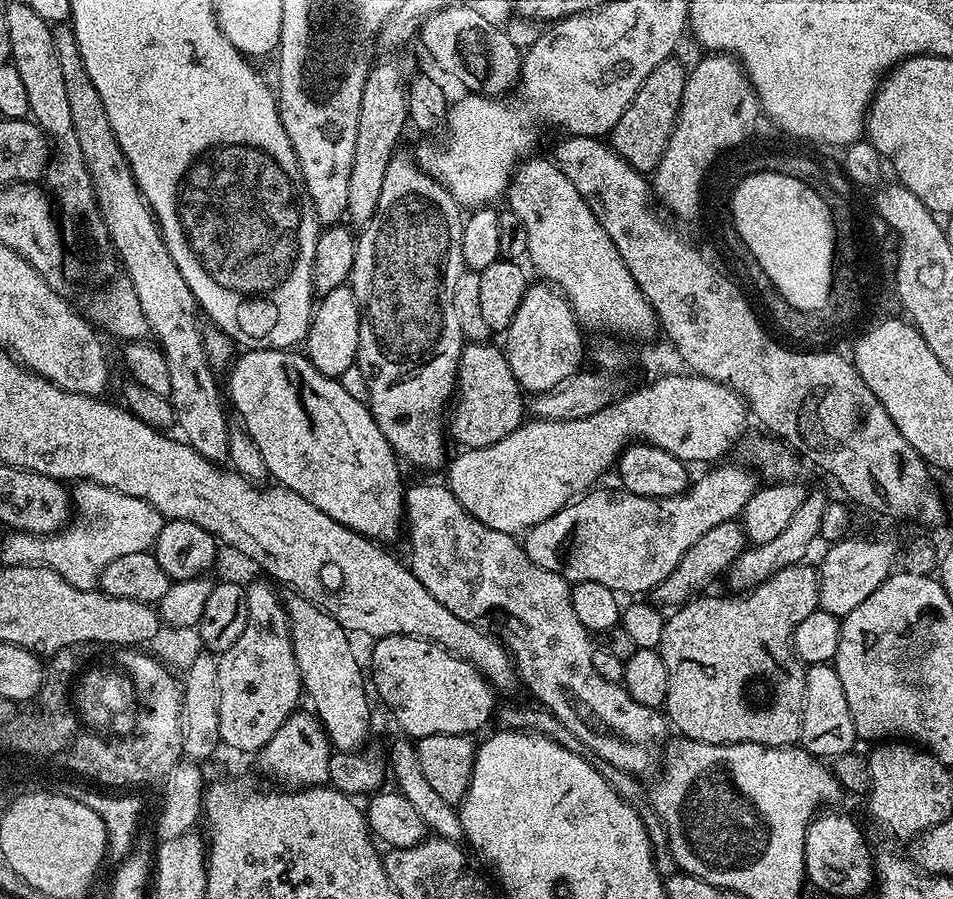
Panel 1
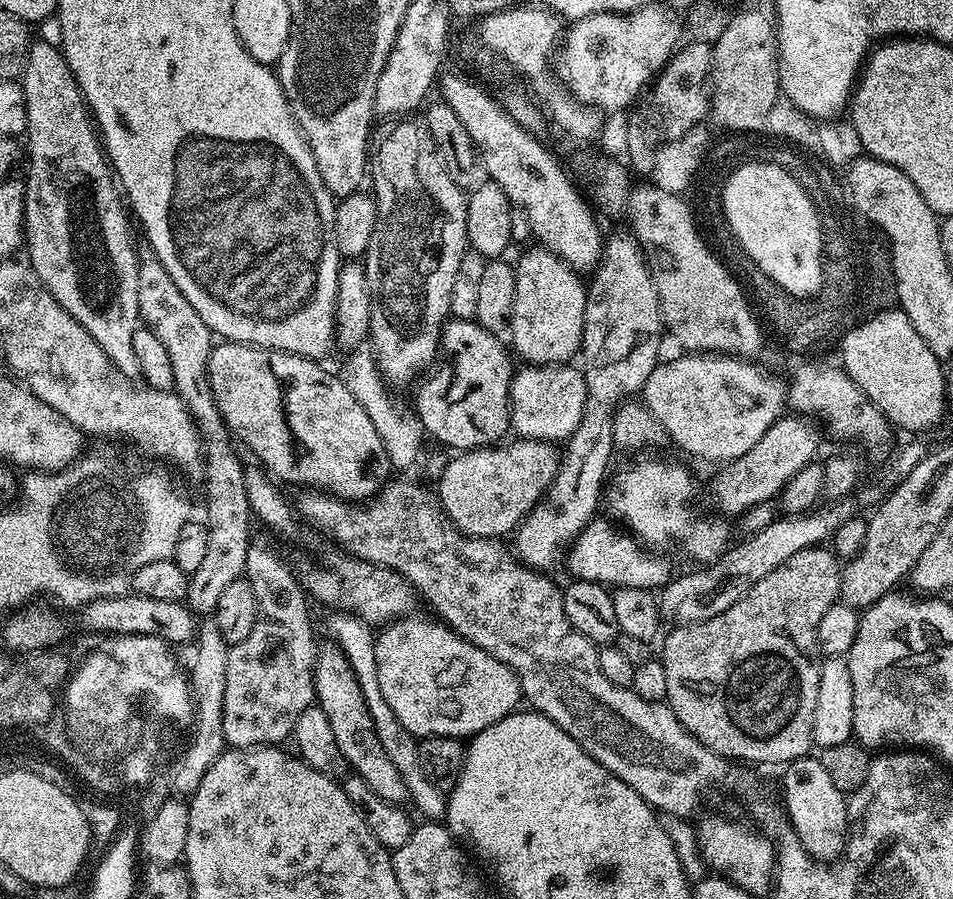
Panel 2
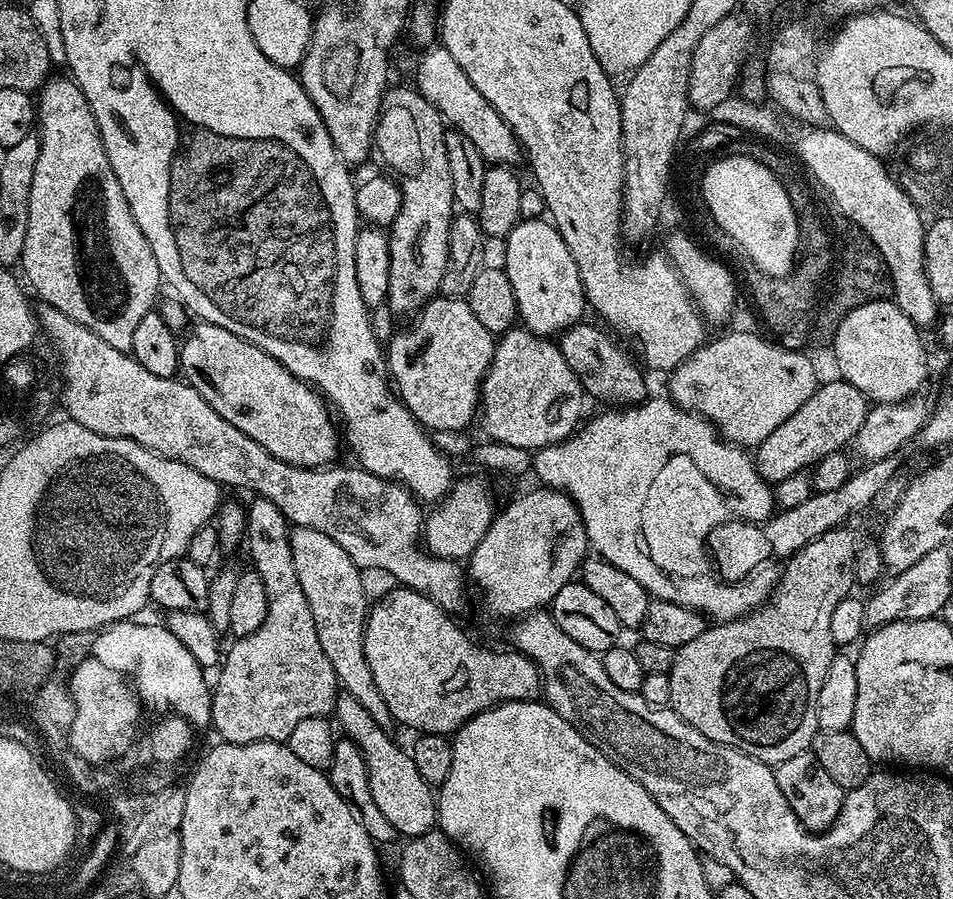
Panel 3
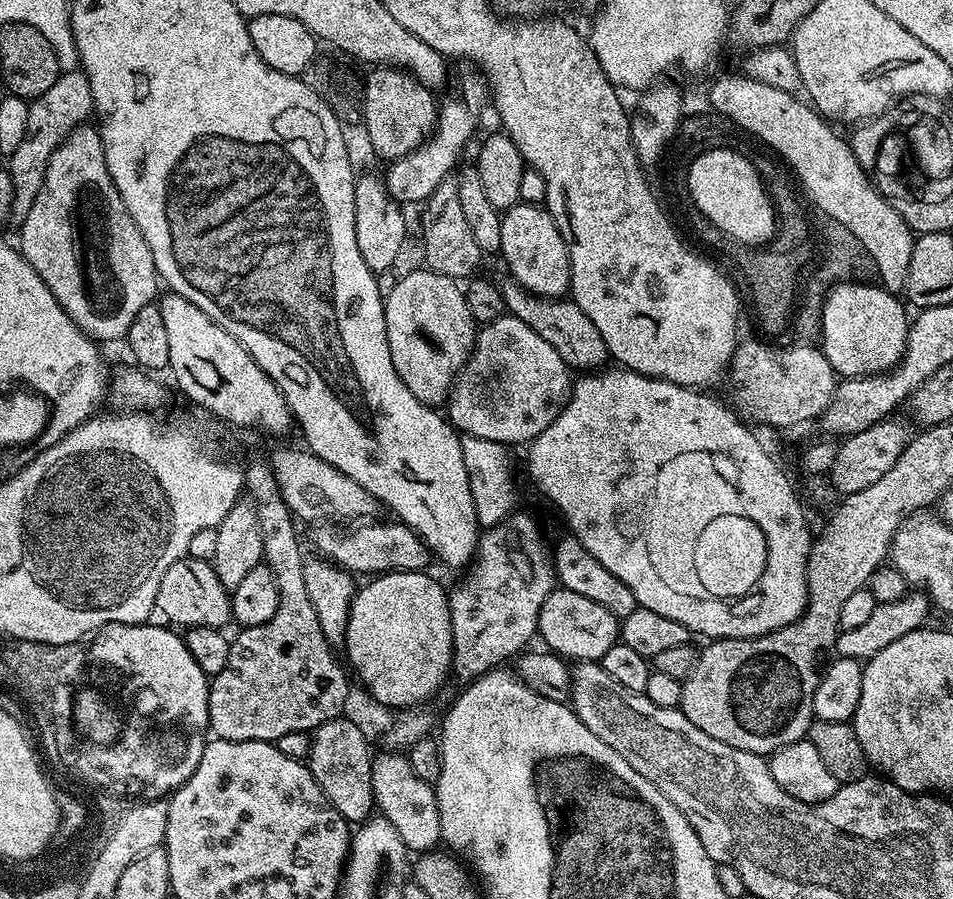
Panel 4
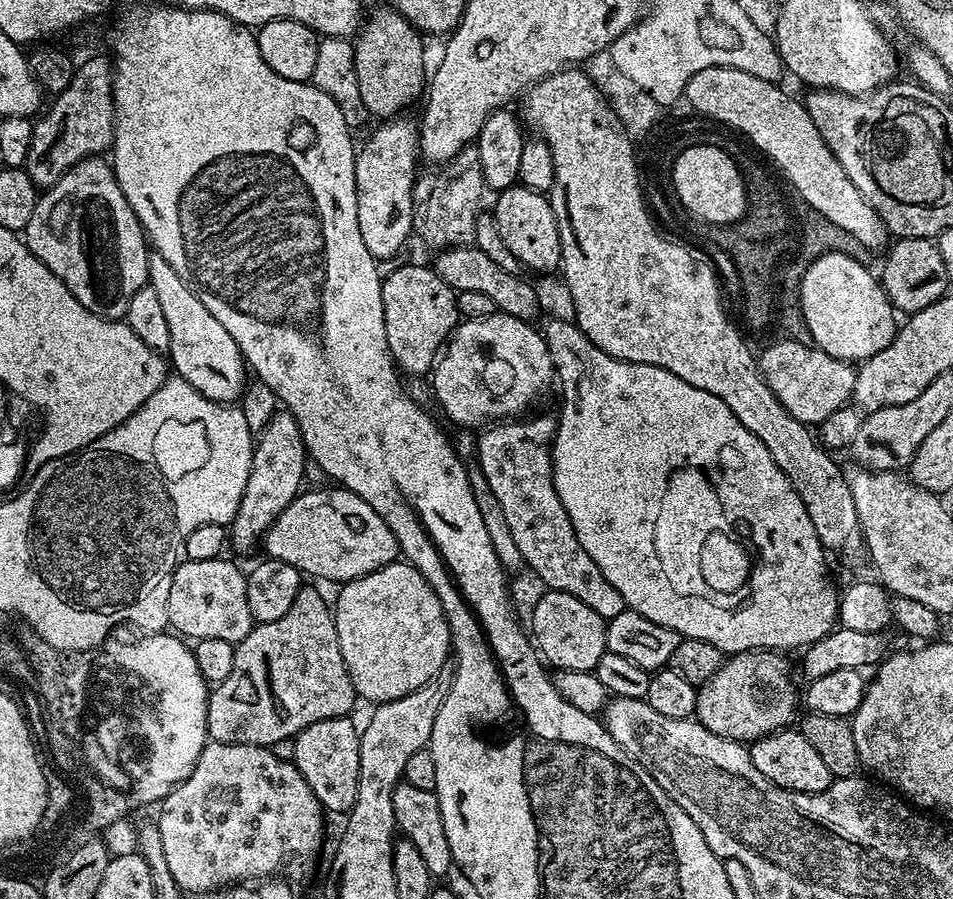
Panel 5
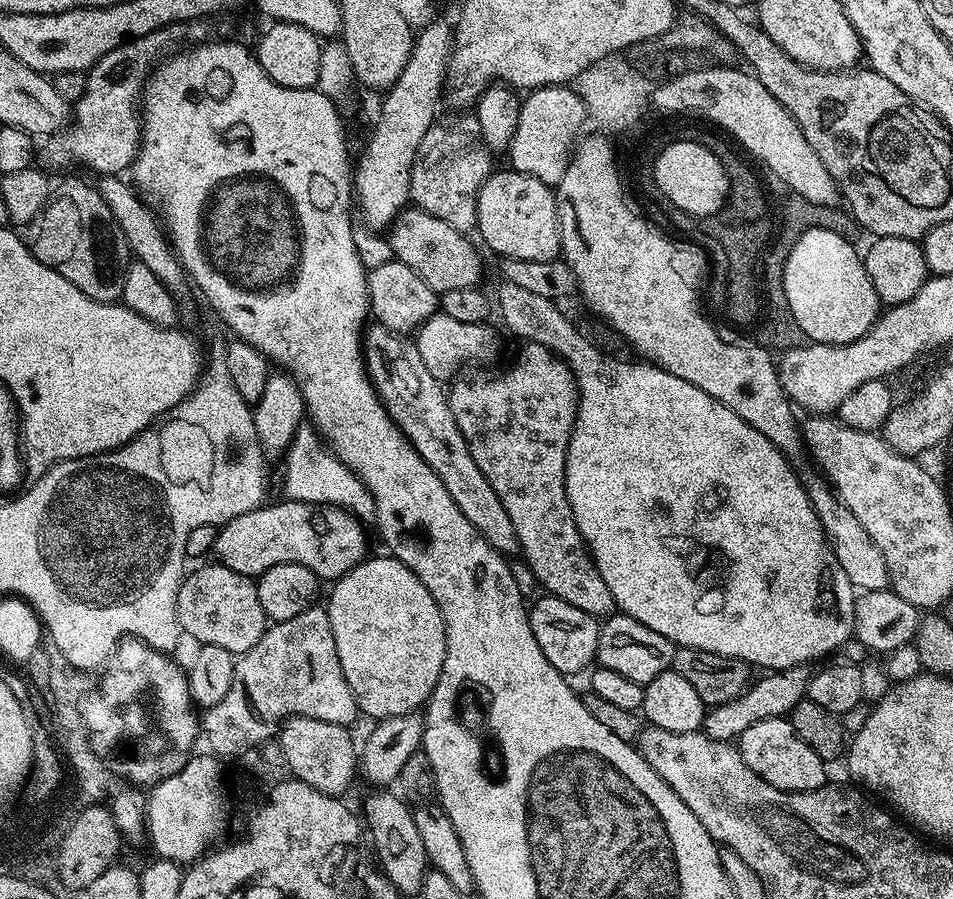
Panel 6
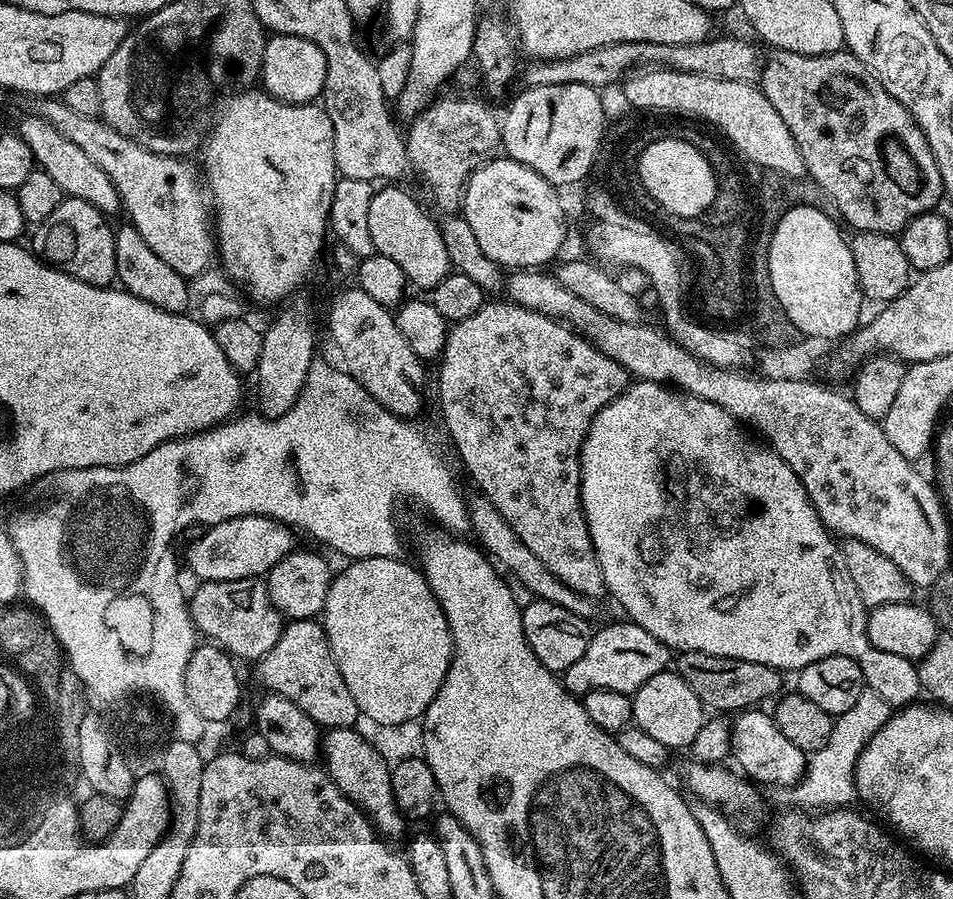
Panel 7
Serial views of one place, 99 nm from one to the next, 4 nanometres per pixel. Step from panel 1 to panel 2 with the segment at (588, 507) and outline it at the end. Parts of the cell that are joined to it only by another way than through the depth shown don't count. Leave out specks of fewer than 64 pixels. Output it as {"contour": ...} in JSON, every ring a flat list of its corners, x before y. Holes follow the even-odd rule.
{"contour":[[785,414,762,434,759,442,746,450,742,458,727,461,724,468,716,476,712,484,712,500,724,512,729,512,732,518,748,508,757,506,767,500,776,500,784,491,784,487,795,478,798,470,813,463,820,452,820,432,811,419,799,414],[592,519,567,549,566,568,573,572,571,575,577,580,602,584,612,590,626,586,653,590,663,588,670,579,667,562,662,557,655,556,652,553,655,551,649,550,627,531,619,532,618,529,612,528,611,519,600,519]]}

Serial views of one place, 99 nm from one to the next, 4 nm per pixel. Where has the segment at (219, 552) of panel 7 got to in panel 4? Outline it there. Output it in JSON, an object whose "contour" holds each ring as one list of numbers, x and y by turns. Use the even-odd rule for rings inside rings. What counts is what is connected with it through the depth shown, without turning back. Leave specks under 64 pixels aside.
{"contour":[[364,522,361,528,356,528,353,532,339,532,338,529,332,528,336,526,320,526,315,529,316,532,316,548,321,557,331,560,337,564,339,568,346,569,347,572,359,574,359,572,368,572,367,574,383,574,385,572,419,572,427,569,430,561,430,553,428,547,424,545,416,533,409,530,406,525,399,522,391,522,392,524,368,524,372,522]]}

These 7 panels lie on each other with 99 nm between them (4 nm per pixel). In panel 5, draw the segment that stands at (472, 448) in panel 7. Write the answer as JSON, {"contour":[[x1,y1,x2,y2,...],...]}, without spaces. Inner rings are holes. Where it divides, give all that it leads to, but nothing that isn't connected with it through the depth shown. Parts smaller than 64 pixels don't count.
{"contour":[[531,416,509,418,485,427,476,444,475,463,505,514,527,571,532,571,545,584,545,589,574,594,578,602,586,602,586,606,606,622,618,618,618,614,626,611,622,594,606,582,606,574,602,574,594,558,582,550,570,514,566,514,566,506,562,506,562,498,558,498,554,490,552,439,556,437,557,417]]}

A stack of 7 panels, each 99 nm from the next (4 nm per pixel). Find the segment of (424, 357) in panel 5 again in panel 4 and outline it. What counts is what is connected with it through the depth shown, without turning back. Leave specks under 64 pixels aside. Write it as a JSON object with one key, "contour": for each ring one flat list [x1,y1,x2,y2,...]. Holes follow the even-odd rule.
{"contour":[[420,266,417,272,408,272,384,296,384,317,386,318,386,342,390,346,390,362,398,370,398,378,418,398,418,402,429,406,440,406,447,401,452,385,460,371,468,363,472,349,476,347,478,325,466,306,465,289,459,283,437,272]]}

